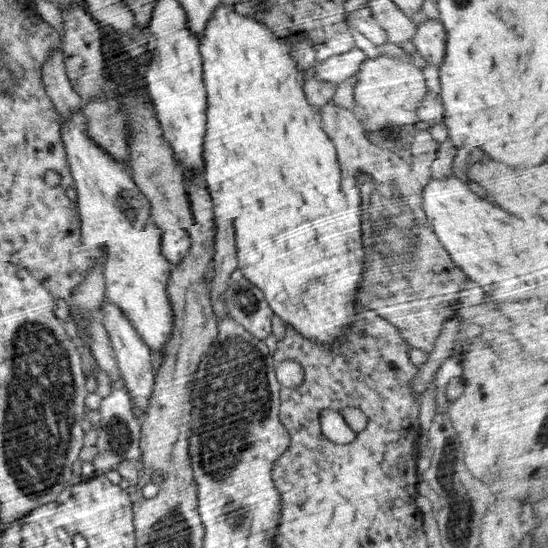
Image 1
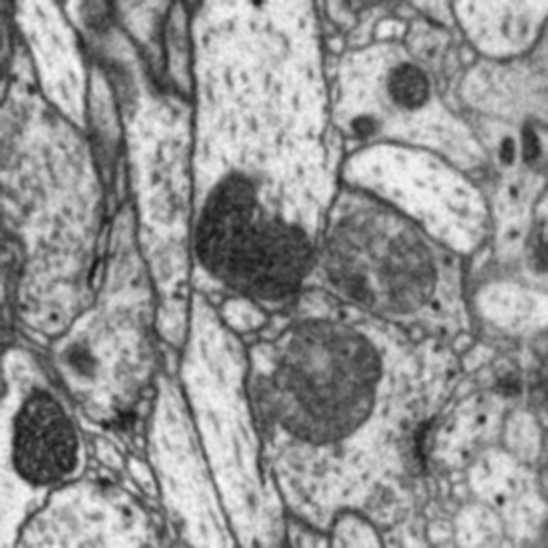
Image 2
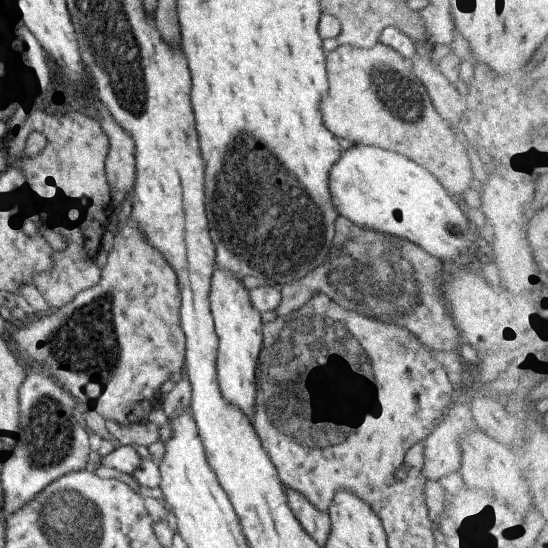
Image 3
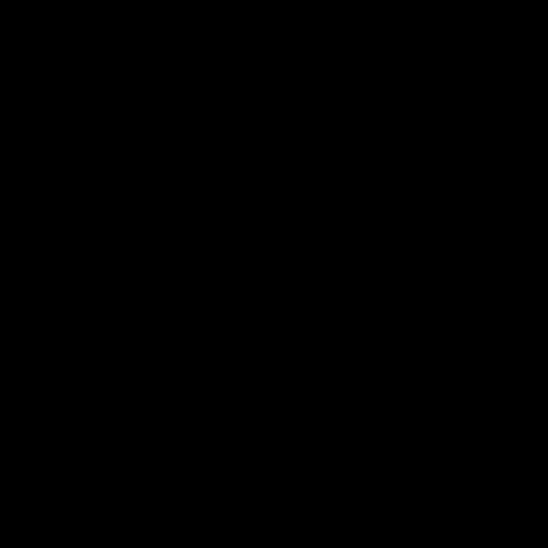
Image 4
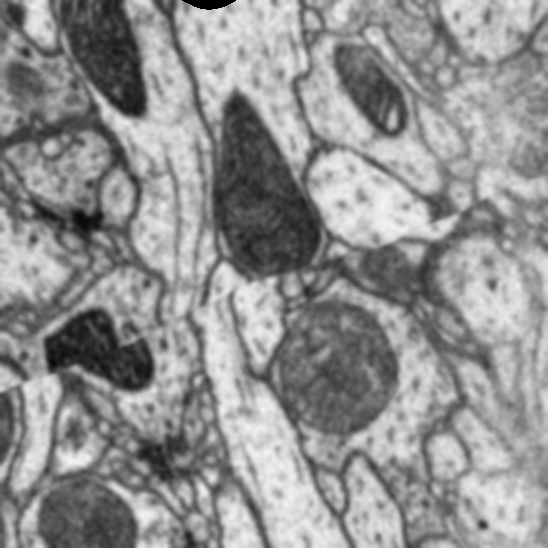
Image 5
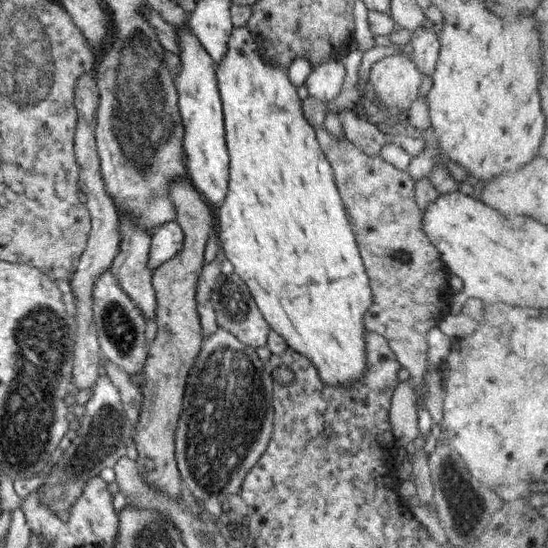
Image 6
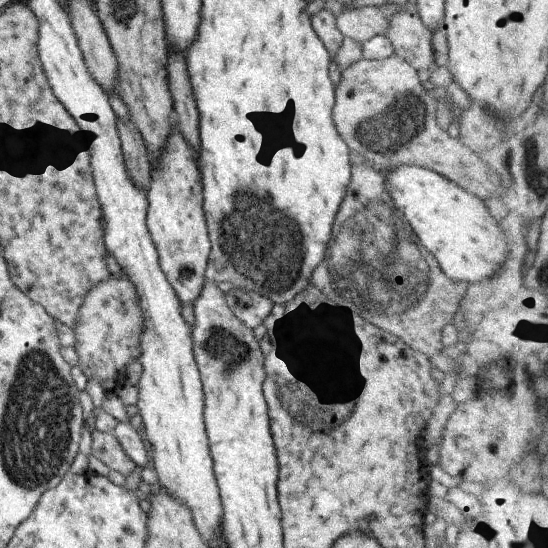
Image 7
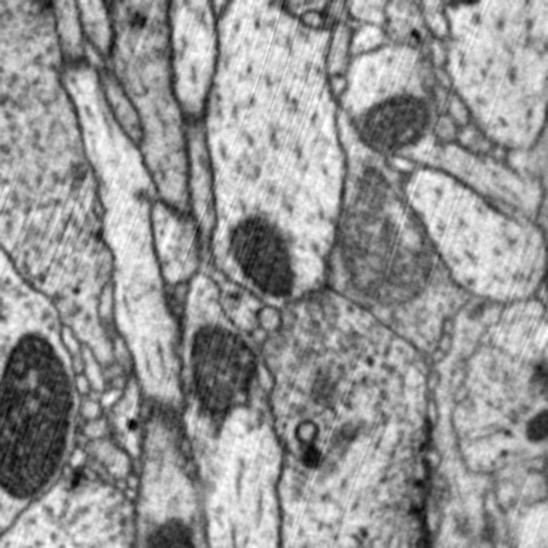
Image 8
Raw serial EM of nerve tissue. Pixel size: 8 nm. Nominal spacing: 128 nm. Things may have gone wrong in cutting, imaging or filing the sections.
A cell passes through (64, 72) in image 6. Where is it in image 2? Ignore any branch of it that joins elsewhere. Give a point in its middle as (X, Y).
(41, 179)

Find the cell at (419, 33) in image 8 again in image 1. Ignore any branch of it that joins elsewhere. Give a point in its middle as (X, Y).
(400, 29)

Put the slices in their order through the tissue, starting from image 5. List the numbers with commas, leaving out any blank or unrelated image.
5, 3, 2, 7, 8, 1, 6

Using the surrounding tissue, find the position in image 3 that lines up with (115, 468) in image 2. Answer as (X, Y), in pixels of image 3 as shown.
(111, 457)

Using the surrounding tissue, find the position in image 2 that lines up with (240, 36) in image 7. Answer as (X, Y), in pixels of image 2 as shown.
(248, 47)

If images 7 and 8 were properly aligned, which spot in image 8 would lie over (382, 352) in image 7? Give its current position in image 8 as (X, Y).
(389, 352)

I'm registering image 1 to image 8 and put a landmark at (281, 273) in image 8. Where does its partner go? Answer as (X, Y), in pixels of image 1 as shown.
(292, 269)

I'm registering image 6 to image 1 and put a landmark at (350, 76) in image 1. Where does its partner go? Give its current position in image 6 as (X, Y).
(355, 79)

